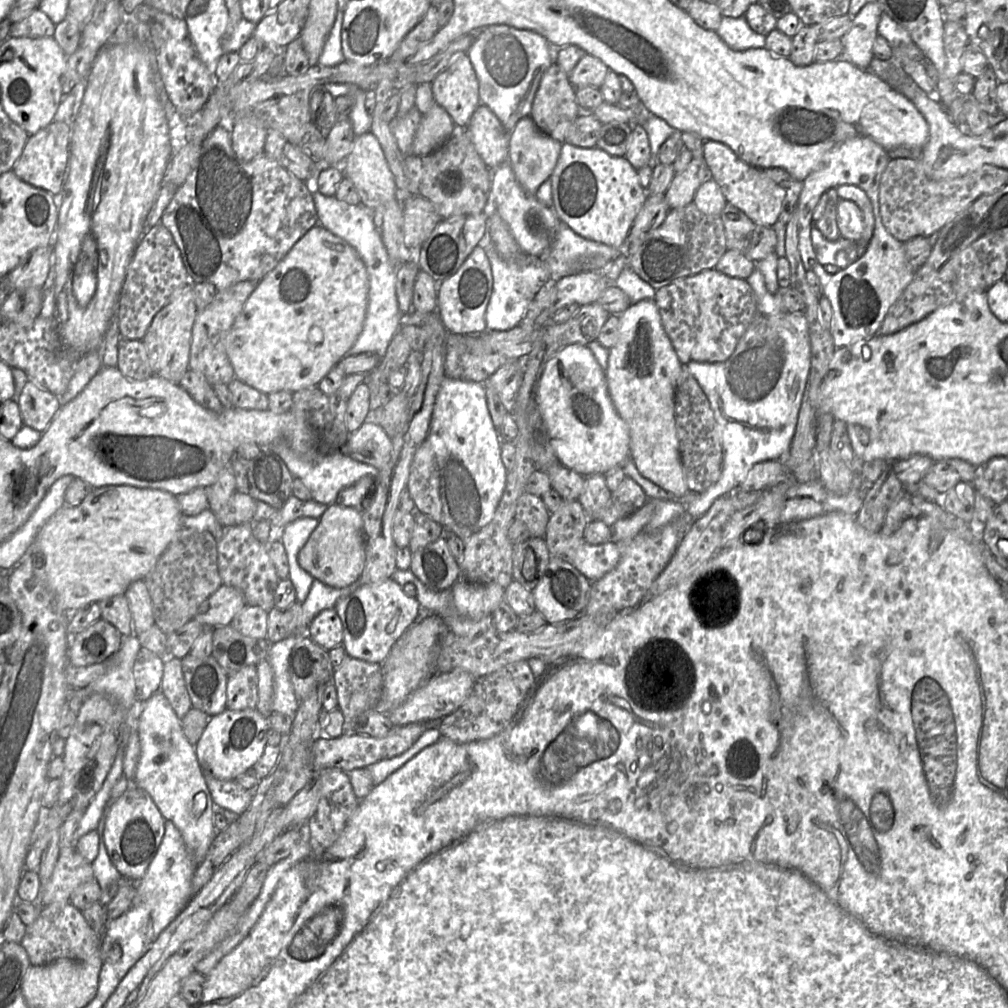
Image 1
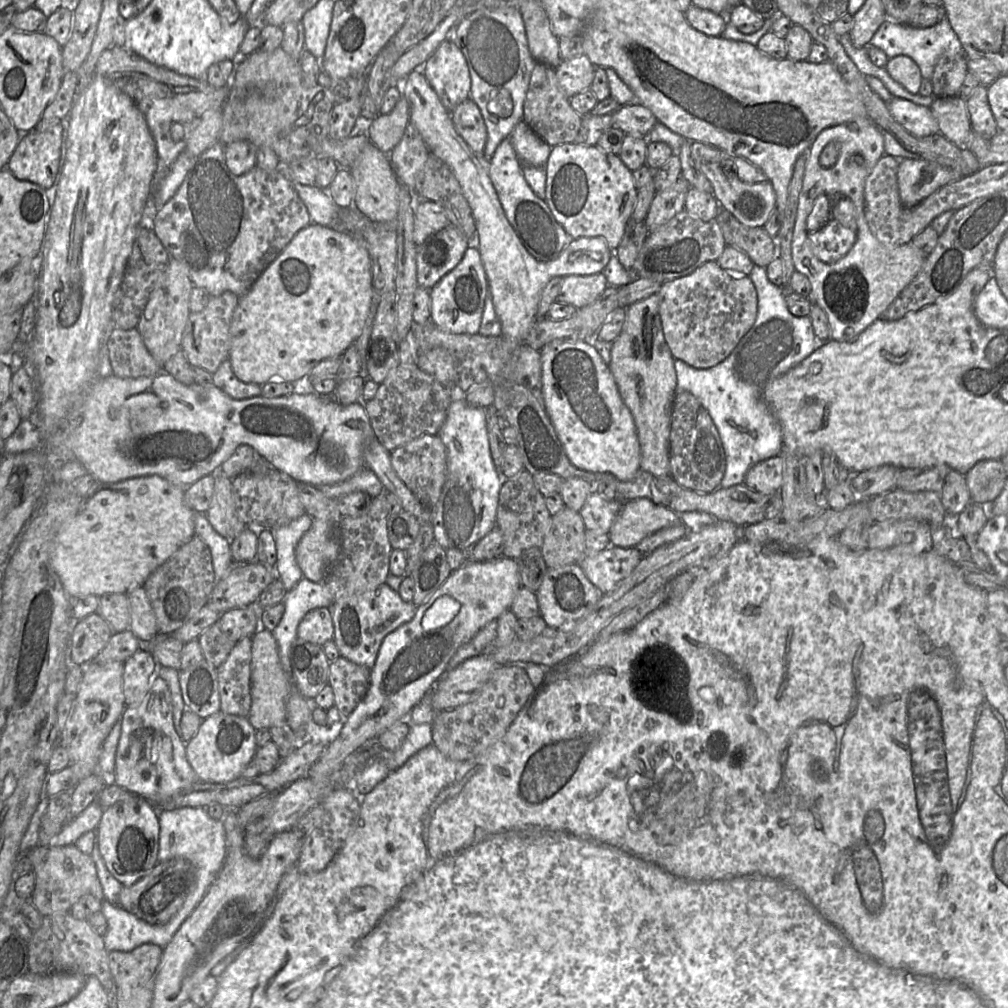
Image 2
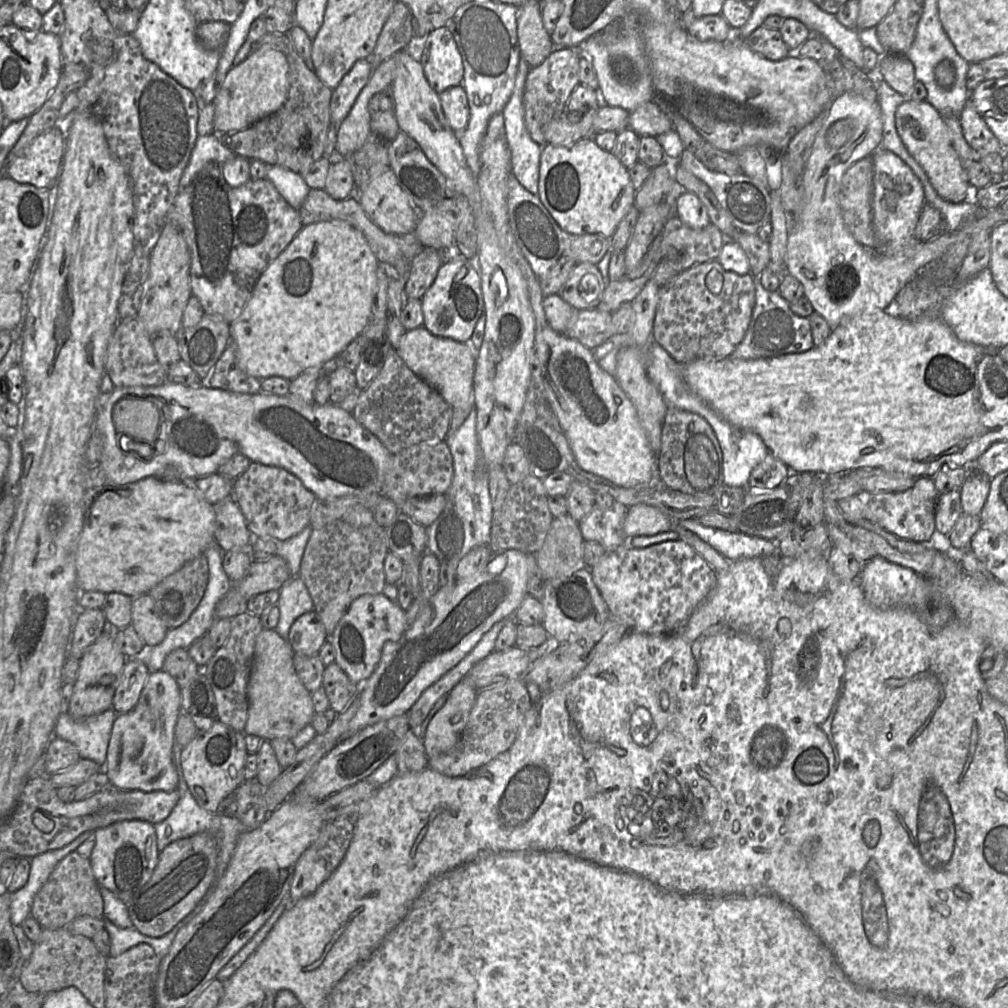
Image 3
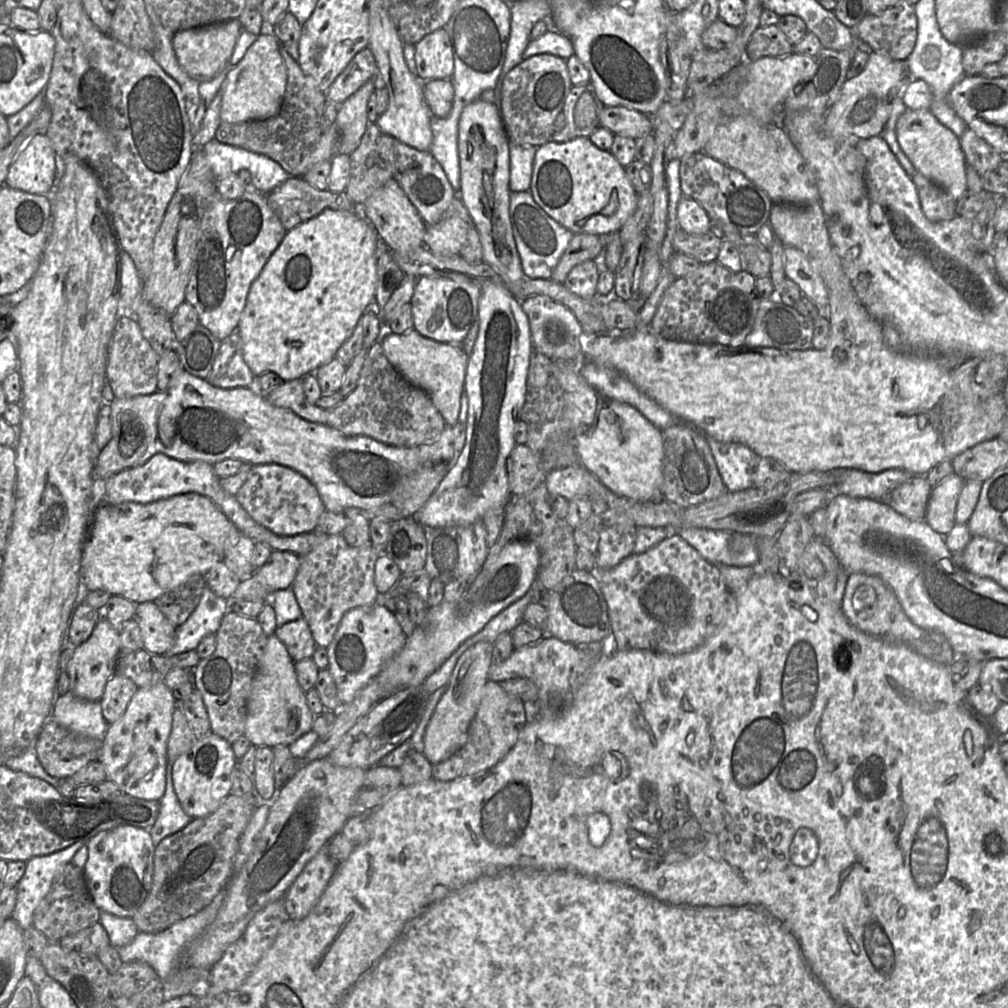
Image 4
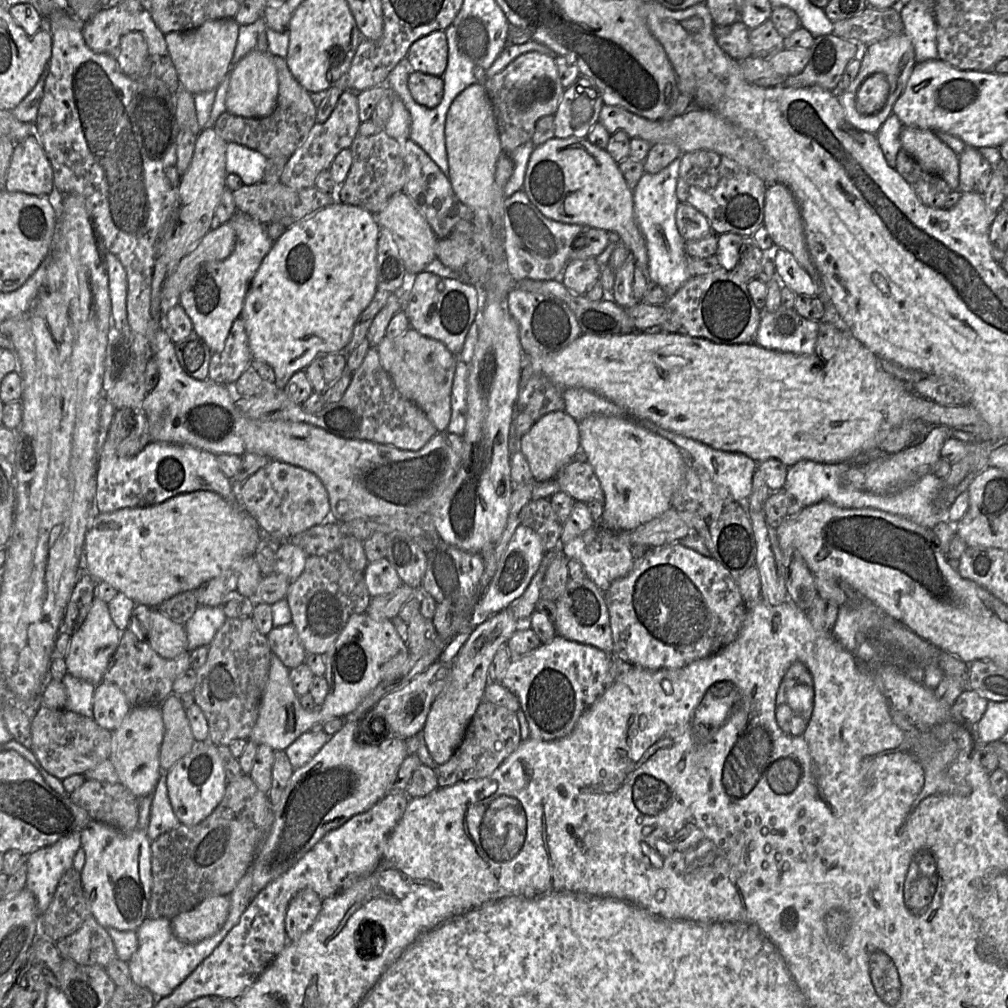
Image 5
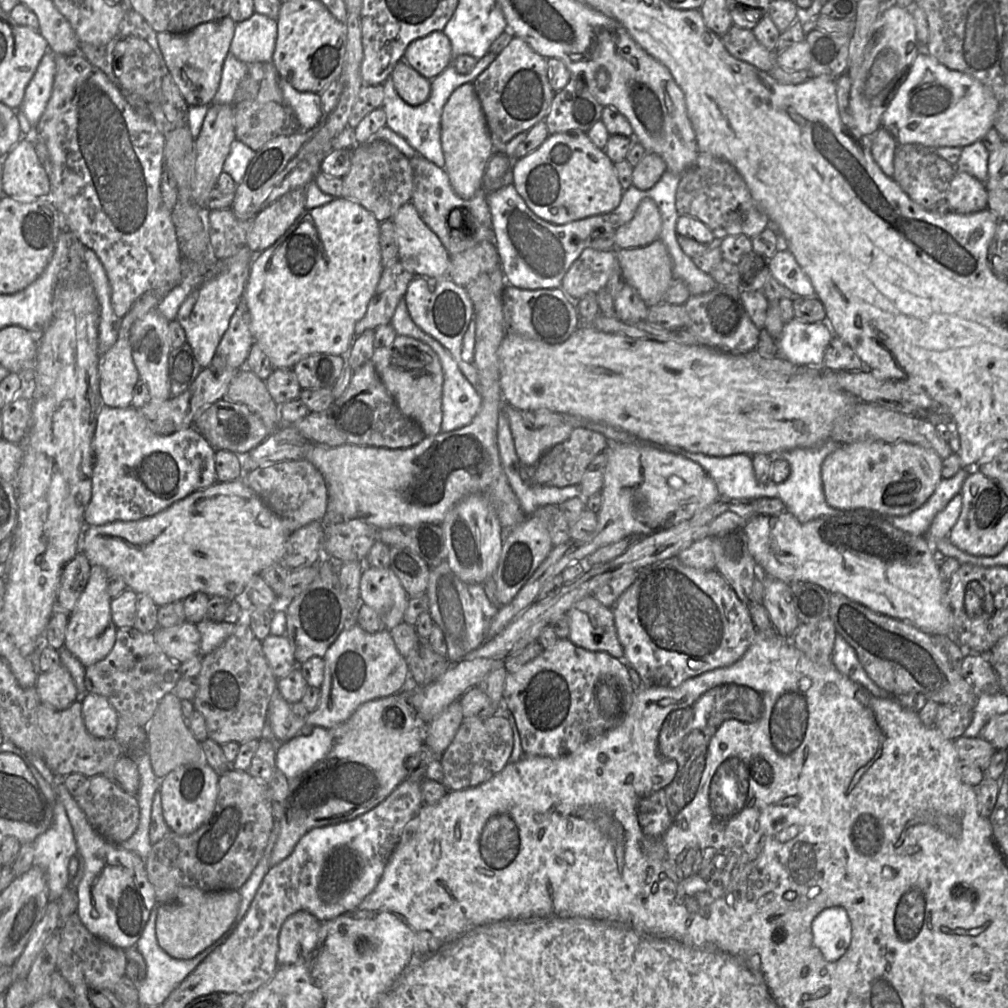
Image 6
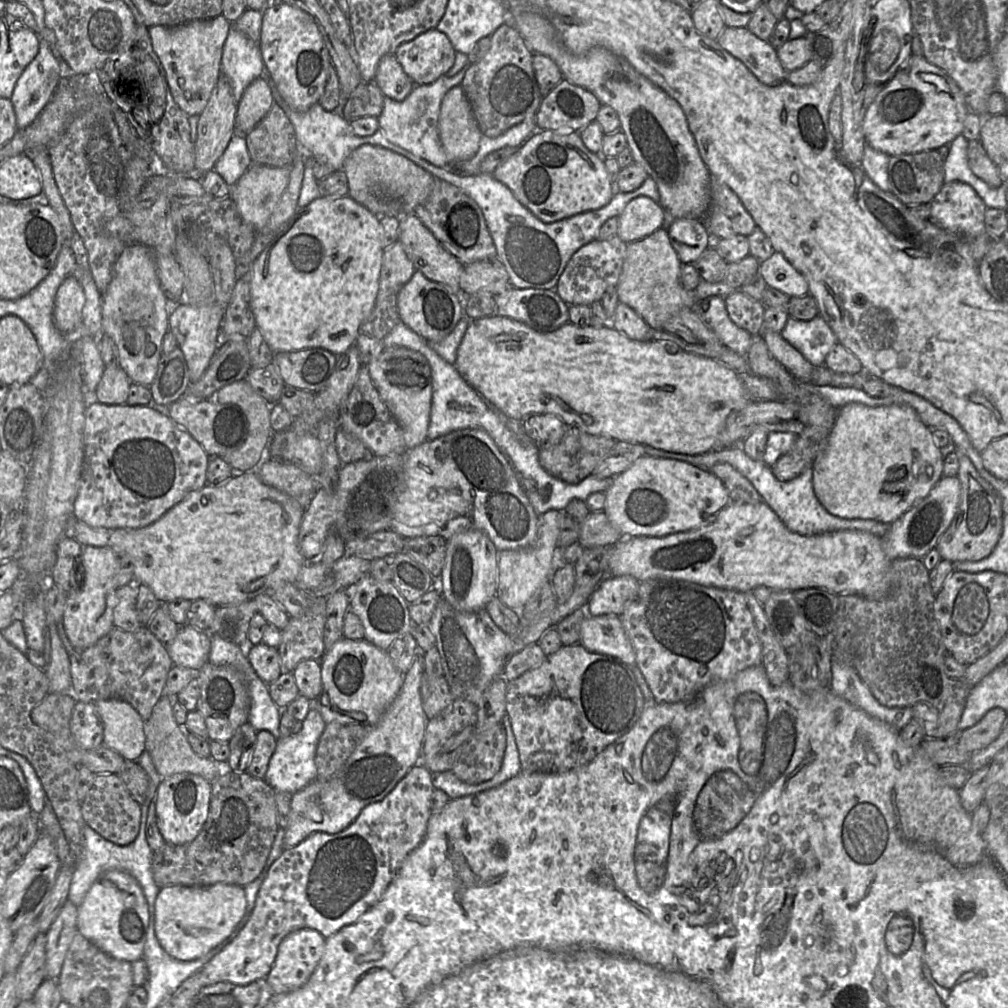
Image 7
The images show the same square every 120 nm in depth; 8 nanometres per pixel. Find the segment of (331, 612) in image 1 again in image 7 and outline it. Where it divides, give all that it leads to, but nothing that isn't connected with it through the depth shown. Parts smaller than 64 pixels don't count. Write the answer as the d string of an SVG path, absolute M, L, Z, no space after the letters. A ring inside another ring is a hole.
M260 642L247 646L246 657L258 677L266 684L275 681L283 673L278 648Z

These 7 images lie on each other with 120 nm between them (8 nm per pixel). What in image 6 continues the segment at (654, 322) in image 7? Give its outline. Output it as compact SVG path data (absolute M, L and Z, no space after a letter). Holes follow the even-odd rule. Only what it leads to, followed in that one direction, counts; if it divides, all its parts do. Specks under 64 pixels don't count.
M656 239L643 247L616 250L625 283L637 291L648 308L661 304L673 280L673 262L664 243Z

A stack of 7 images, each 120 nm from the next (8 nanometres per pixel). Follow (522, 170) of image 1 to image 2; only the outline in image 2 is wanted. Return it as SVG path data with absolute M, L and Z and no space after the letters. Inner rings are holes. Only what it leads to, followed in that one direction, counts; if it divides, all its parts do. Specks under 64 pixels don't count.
M524 120L515 125L509 138L522 164L545 167L552 147L538 136Z

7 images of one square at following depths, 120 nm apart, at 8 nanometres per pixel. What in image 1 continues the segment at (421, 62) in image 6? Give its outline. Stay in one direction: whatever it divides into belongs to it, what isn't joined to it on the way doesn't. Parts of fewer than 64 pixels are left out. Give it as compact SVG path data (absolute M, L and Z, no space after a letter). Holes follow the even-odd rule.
M467 53L456 56L431 83L435 102L451 116L458 129L465 129L471 116L480 104L479 81Z

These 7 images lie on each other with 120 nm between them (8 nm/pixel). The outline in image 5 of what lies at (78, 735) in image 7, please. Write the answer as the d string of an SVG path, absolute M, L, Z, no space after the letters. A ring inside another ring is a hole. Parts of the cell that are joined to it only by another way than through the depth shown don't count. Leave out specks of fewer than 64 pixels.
M101 682L96 686L92 719L100 727L113 732L120 726L130 709L130 704L118 686L109 682Z

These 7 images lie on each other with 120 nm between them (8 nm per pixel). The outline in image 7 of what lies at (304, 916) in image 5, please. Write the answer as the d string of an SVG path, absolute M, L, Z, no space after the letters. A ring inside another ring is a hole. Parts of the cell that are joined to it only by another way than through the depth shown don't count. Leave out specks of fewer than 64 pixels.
M302 928L288 934L280 943L274 964L266 977L266 993L288 993L302 987L318 966L326 938L318 931Z

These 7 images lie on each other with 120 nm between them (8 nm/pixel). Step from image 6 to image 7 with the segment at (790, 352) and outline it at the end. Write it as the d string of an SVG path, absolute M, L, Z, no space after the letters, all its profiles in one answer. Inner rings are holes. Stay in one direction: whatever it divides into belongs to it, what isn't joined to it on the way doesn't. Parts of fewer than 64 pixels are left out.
M820 314L808 321L790 316L780 333L814 367L823 365L829 351L838 343L836 335Z

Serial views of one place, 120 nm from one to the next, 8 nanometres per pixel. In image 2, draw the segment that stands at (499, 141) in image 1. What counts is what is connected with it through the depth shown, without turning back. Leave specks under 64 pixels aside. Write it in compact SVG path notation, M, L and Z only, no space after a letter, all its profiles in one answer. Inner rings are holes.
M467 98L458 104L450 115L458 134L478 158L483 158L487 128L477 104L471 98Z

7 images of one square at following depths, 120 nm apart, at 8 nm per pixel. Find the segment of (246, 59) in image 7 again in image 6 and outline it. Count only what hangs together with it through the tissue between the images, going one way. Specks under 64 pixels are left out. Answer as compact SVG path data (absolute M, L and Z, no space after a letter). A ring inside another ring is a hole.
M228 52L222 67L218 90L211 104L234 104L235 93L241 81L249 74L249 65Z

